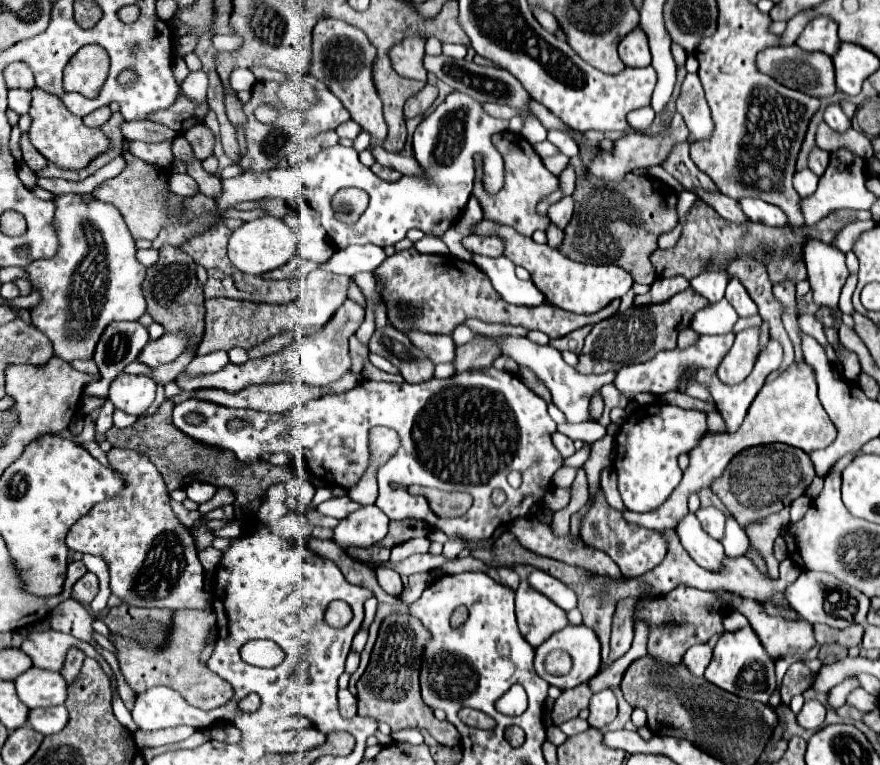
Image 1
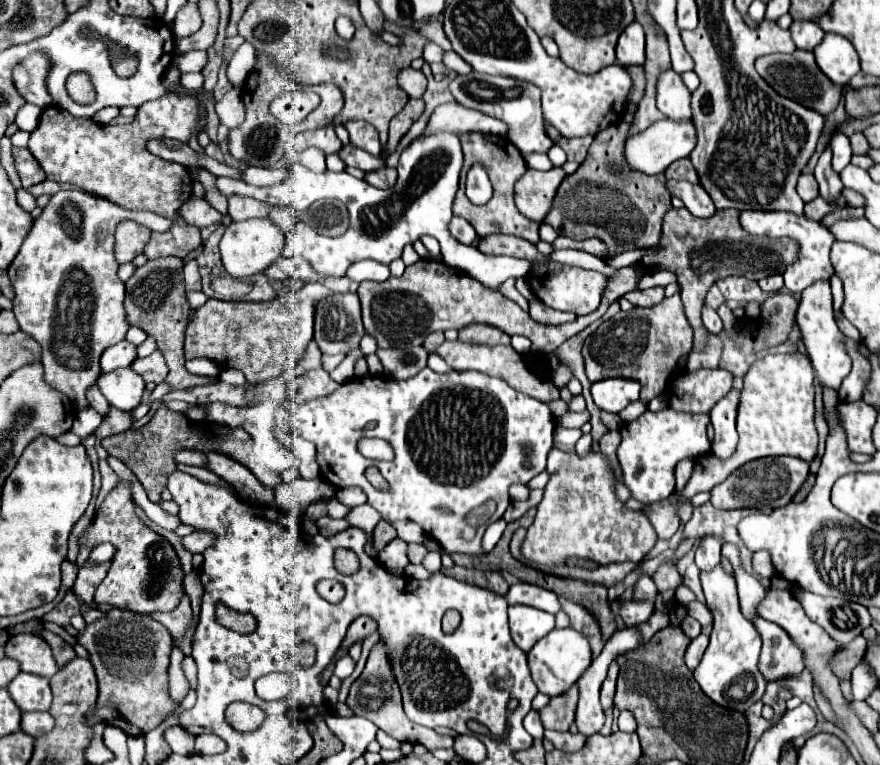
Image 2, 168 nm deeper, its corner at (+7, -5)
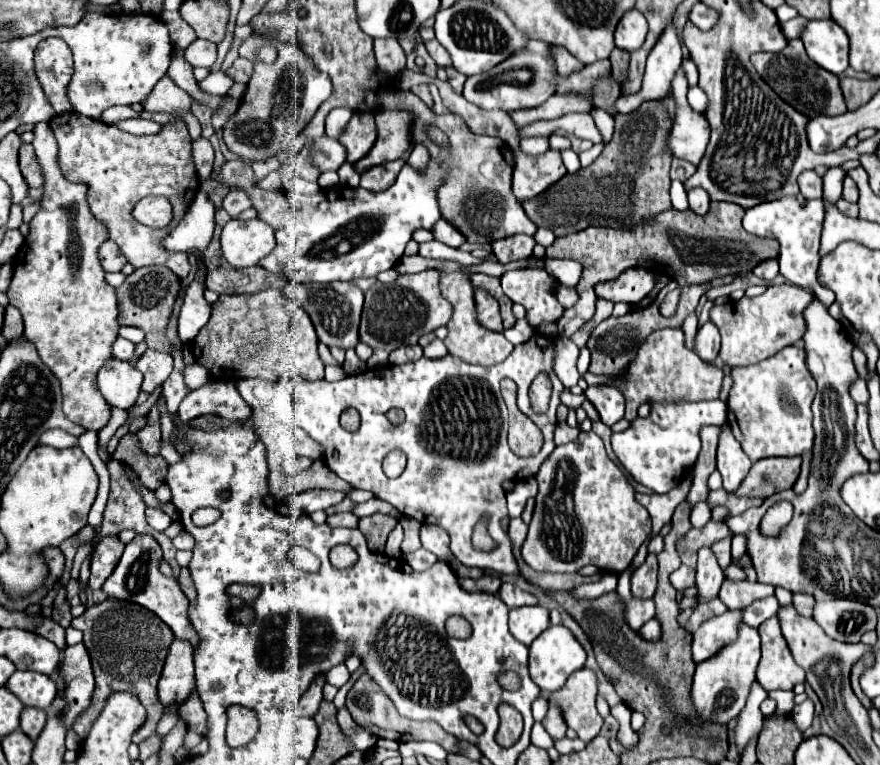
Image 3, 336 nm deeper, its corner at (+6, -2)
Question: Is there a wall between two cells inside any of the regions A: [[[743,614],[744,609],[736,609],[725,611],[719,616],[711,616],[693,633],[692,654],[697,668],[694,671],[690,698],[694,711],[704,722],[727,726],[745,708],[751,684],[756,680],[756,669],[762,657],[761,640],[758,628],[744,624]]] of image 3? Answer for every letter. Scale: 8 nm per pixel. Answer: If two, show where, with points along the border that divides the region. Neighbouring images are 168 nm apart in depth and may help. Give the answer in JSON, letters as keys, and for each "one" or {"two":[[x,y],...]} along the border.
{"A":{"two":[[743,624],[738,627],[732,642],[697,664]]}}

